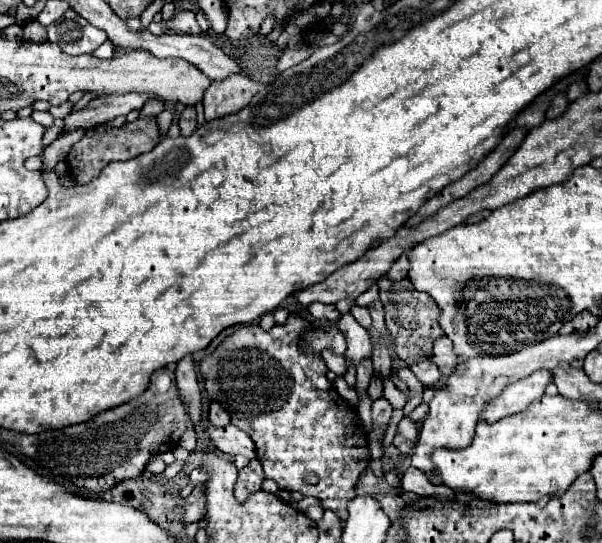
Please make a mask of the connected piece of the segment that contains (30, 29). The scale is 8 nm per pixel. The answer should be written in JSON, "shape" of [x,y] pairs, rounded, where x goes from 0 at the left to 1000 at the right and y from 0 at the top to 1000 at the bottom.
{"shape":[[[58,35],[45,41],[38,48],[38,72],[70,79],[78,74],[78,57],[68,50],[68,44]]]}

